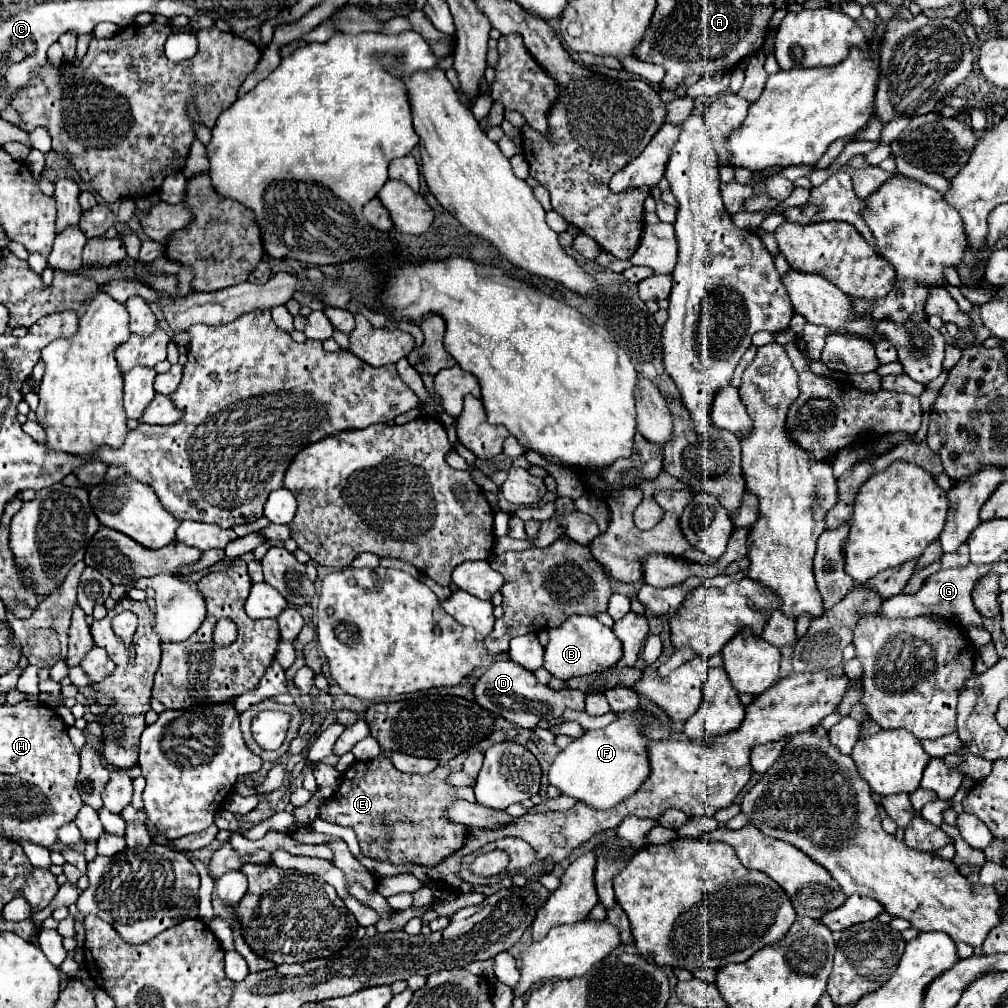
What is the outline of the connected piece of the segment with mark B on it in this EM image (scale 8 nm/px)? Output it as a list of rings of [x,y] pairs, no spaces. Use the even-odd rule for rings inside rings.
[[[571,615],[561,627],[549,631],[549,643],[545,647],[545,669],[559,677],[559,679],[571,679],[581,675],[593,675],[599,671],[611,669],[621,659],[621,641],[615,637],[615,633],[597,621],[597,617],[587,615]]]

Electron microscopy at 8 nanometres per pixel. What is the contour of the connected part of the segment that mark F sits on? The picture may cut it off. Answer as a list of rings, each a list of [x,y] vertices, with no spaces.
[[[643,711],[621,713],[611,725],[587,731],[581,739],[565,747],[549,767],[549,783],[563,795],[569,795],[589,807],[609,809],[635,793],[649,775],[647,739],[639,731],[639,715]]]

